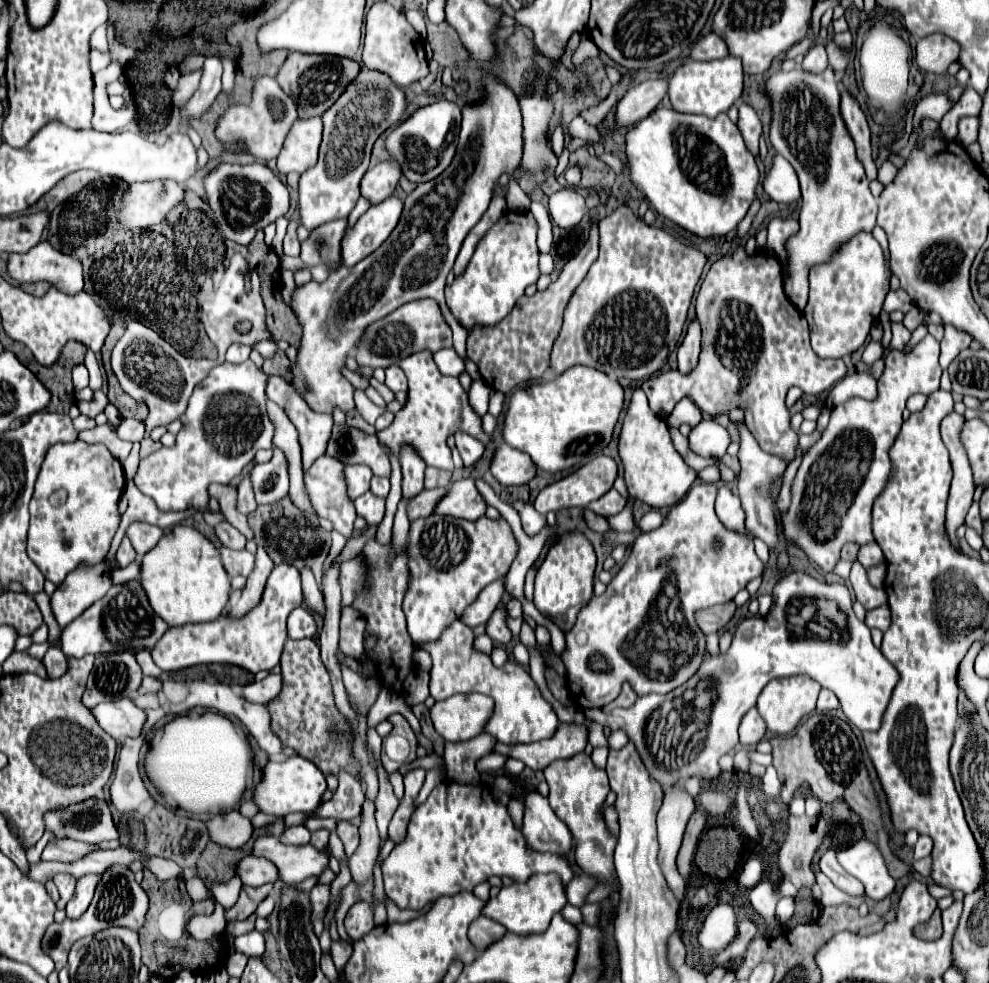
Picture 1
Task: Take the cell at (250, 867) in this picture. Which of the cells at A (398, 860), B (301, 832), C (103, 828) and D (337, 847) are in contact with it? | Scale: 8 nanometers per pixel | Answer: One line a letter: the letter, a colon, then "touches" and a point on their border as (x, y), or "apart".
A: apart
B: apart
C: apart
D: apart

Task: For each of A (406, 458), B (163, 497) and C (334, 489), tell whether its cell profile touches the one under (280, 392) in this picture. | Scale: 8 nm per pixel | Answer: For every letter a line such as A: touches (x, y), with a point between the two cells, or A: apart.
A: apart
B: touches (266, 388)
C: touches (314, 460)

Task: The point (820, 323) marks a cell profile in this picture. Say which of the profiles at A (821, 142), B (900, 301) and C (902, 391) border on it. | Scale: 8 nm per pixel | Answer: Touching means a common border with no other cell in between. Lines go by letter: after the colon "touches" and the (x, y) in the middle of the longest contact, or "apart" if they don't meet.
A: touches (826, 260)
B: touches (884, 299)
C: apart

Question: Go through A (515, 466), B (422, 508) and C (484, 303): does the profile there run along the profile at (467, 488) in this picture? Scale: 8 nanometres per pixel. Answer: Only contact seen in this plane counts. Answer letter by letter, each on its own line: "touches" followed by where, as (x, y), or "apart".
A: apart
B: touches (438, 500)
C: apart

